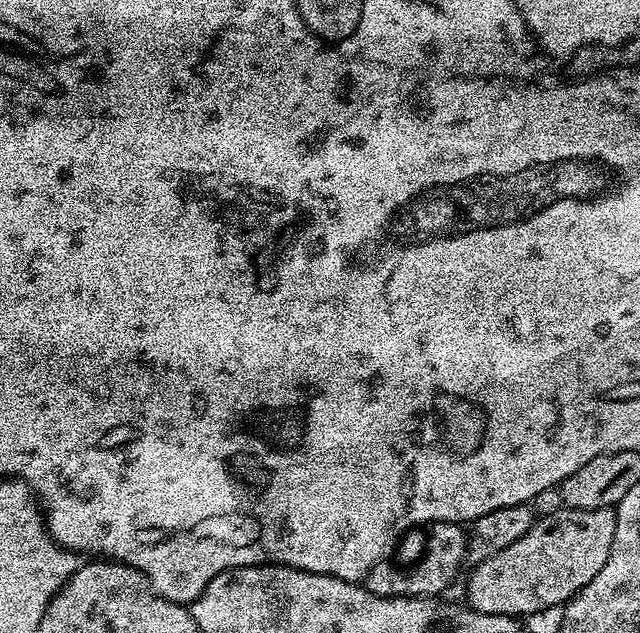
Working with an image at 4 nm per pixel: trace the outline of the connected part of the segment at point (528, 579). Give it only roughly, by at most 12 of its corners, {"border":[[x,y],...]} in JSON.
{"border":[[614,508],[538,517],[476,564],[468,606],[528,617],[603,569]]}

